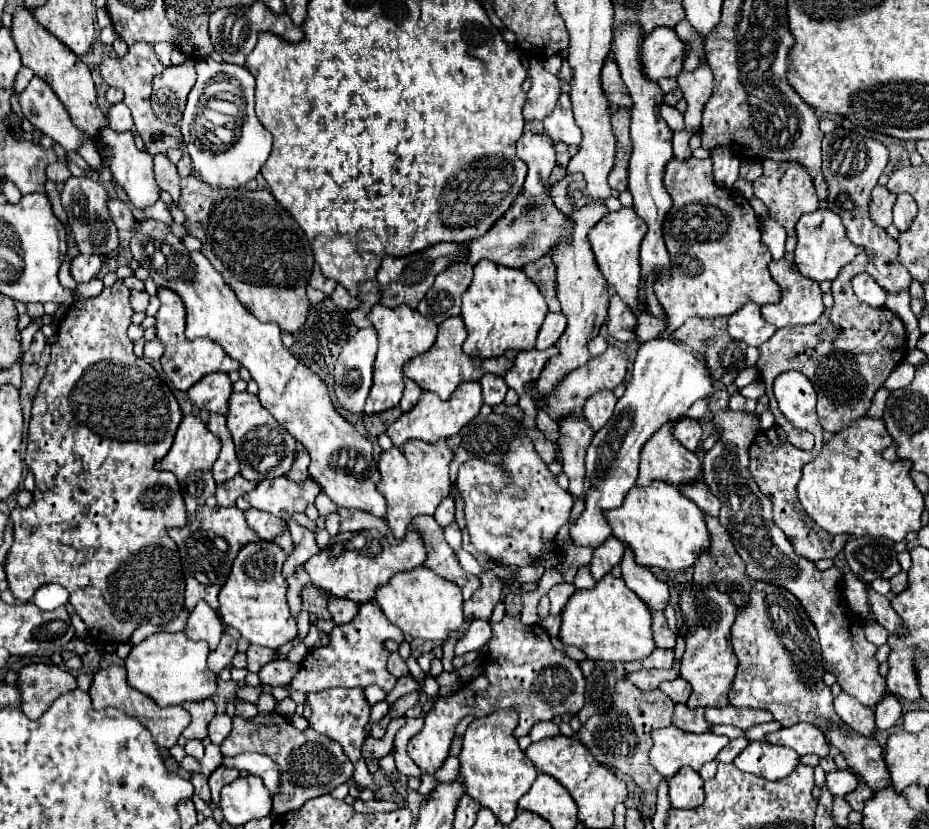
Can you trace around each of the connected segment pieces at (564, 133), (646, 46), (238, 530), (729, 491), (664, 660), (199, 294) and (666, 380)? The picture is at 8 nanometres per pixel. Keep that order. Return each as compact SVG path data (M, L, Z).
M565 92L559 96L557 108L543 122L543 126L553 140L559 140L559 142L565 142L565 144L581 144L581 130L575 124L573 104L571 104L569 94L565 94Z
M655 28L641 44L641 70L649 82L675 78L683 66L685 44L671 28Z
M201 506L193 514L189 514L187 524L183 528L169 530L169 536L175 540L179 554L181 554L181 564L183 564L183 574L185 574L183 608L187 612L191 612L199 600L205 600L213 610L217 610L219 608L217 594L229 576L231 564L233 564L237 552L245 544L259 540L257 532L253 532L253 528L249 528L243 512L237 506L233 506L233 508Z
M723 410L723 412L717 412L715 424L717 428L723 428L723 436L705 454L703 476L711 492L717 494L717 498L723 502L719 522L729 532L737 548L737 554L747 564L747 576L751 576L753 580L773 582L793 592L799 598L799 602L805 606L809 618L813 620L819 632L819 644L823 652L825 670L835 674L843 692L857 698L863 706L871 706L871 708L877 706L883 694L887 692L887 684L885 684L885 678L877 672L877 666L879 666L875 660L877 646L867 642L861 630L863 620L857 618L847 608L841 596L839 584L843 574L835 566L831 566L825 572L819 572L813 562L793 552L793 546L787 540L787 536L773 524L771 500L759 492L757 484L753 482L749 474L747 450L759 430L759 418L745 412Z
M655 648L647 658L627 662L625 670L633 672L633 670L643 670L643 668L671 668L671 666L673 666L673 650Z
M145 218L145 220L135 220L137 226L133 226L133 240L129 240L129 250L133 254L133 258L139 262L139 266L147 268L153 282L161 288L169 288L173 292L177 292L185 304L187 310L187 326L185 326L185 336L189 340L195 338L209 338L213 342L217 342L233 360L237 360L241 366L245 366L251 372L251 378L259 384L259 400L261 404L273 414L273 418L283 424L283 428L289 430L289 434L301 442L309 456L311 456L311 464L309 464L309 474L313 476L313 480L321 486L321 490L337 504L343 508L361 508L367 510L375 516L383 516L385 514L385 498L377 492L375 484L379 480L379 474L375 476L377 466L373 464L373 446L371 442L359 434L345 418L339 416L339 412L333 408L331 398L329 398L329 390L327 386L319 380L319 376L315 376L311 370L307 370L301 362L297 362L293 358L293 354L283 348L281 344L281 330L277 328L277 324L269 322L263 324L261 320L257 320L235 296L235 292L231 290L231 286L223 280L223 276L211 266L211 262L201 254L201 252L191 252L185 248L185 244L181 242L181 238L177 238L169 226L165 226L163 222L157 222L153 218Z
M655 338L639 348L625 394L617 400L611 420L595 432L595 438L587 448L585 510L569 530L575 546L599 546L605 538L609 538L609 524L603 510L621 506L629 488L635 486L639 474L639 452L643 444L657 432L657 428L661 428L661 424L683 416L695 400L711 396L711 384L713 380L707 368L695 360L691 352L671 340Z

